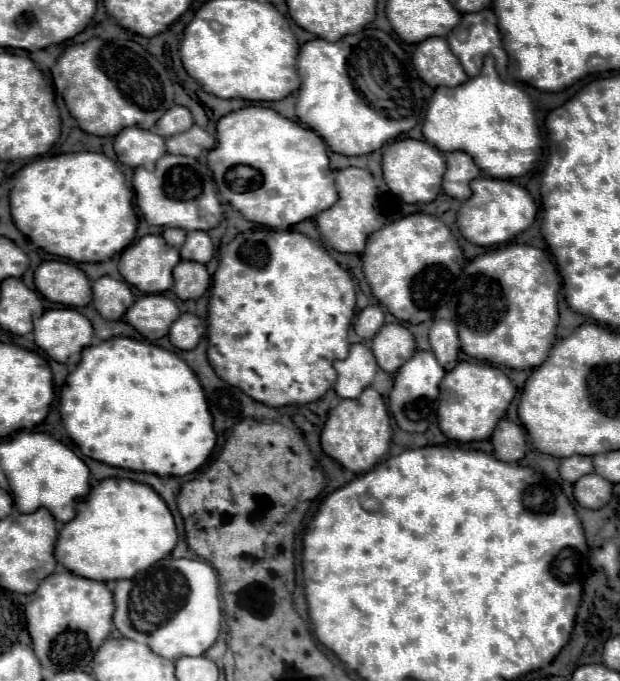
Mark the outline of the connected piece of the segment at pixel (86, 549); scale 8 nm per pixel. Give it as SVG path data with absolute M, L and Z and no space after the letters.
M108 477L102 479L96 487L92 487L84 499L76 501L76 517L62 527L54 547L54 557L70 573L106 583L124 577L135 577L147 570L148 565L154 565L156 561L164 559L174 549L177 541L174 517L166 503L162 501L162 497L150 485L120 477Z

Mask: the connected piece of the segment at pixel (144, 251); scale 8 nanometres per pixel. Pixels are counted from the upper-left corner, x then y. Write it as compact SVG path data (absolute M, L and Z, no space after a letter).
M144 235L132 243L120 257L120 275L142 293L162 293L174 285L172 269L180 261L178 249L172 249L160 235Z

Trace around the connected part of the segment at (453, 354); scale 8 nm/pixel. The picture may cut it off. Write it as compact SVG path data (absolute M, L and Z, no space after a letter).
M438 319L430 327L430 345L432 351L438 359L438 363L450 371L458 363L458 351L460 351L460 341L456 333L456 325L448 319Z

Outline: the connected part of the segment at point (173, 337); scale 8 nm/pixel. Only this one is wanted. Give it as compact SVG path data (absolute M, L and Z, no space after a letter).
M182 313L170 329L170 343L182 351L190 351L198 345L202 333L204 323L192 313Z

